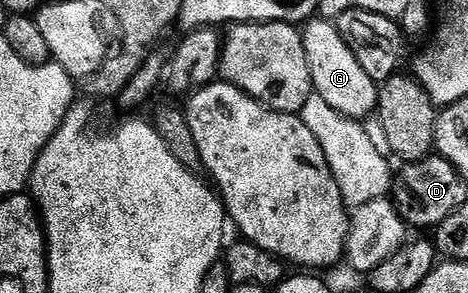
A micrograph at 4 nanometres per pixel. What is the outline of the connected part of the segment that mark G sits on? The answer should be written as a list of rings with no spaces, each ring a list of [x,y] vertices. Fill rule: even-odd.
[[[312,18],[302,25],[305,58],[309,58],[309,74],[314,95],[325,98],[337,114],[347,116],[350,120],[366,121],[366,116],[379,107],[379,89],[369,74],[365,74],[361,62],[353,58],[353,50],[345,46],[345,38],[335,29],[334,23],[322,18]]]

